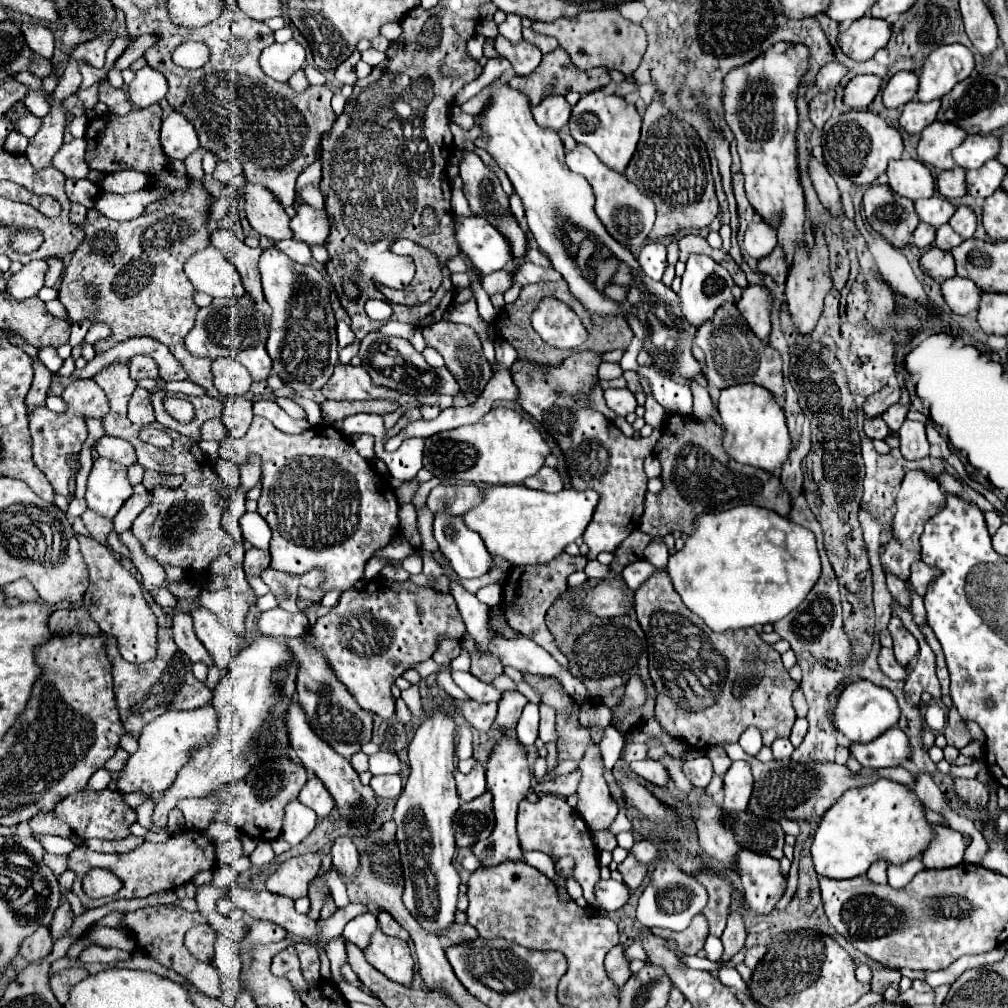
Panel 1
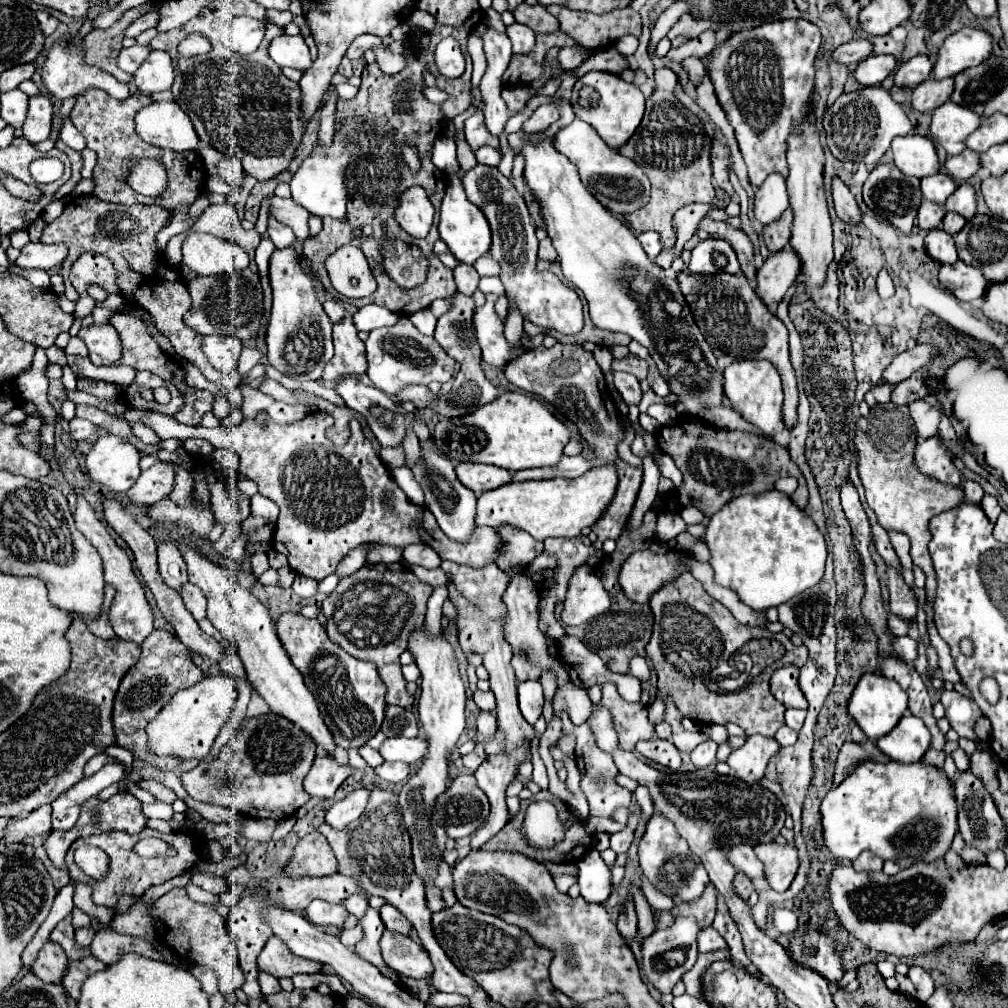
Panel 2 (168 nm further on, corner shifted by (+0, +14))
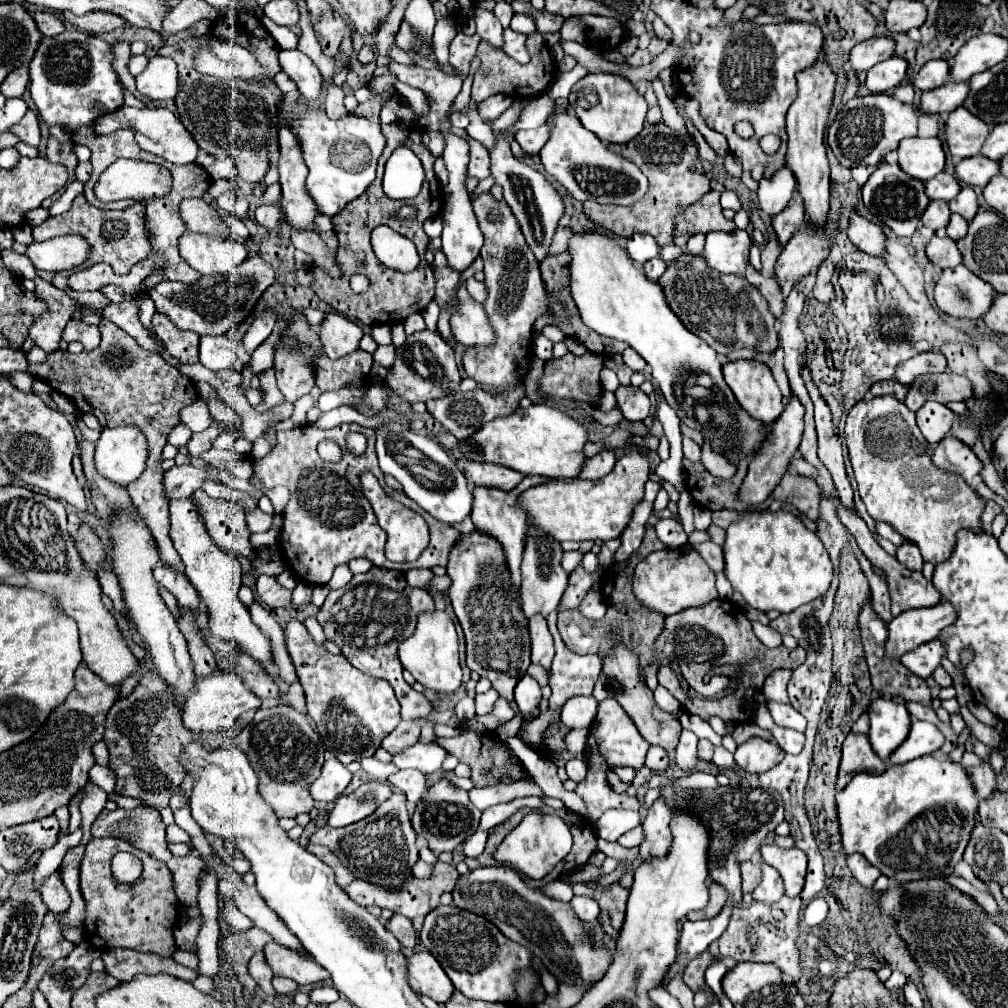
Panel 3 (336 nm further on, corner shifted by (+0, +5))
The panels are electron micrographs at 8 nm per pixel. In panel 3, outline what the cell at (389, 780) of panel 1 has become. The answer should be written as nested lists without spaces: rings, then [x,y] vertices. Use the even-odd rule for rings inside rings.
[[[398,770],[388,778],[388,784],[392,788],[402,790],[408,796],[416,794],[416,802],[422,798],[422,792],[426,790],[426,776],[418,770]]]

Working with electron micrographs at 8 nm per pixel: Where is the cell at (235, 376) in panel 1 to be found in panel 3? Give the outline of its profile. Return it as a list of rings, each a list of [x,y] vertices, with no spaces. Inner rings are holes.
[[[202,336],[200,338],[200,362],[214,372],[234,368],[236,342],[228,336]]]

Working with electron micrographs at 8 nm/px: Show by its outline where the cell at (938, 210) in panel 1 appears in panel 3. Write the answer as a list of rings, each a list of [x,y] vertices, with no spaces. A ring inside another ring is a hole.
[[[940,172],[938,176],[926,182],[926,194],[930,200],[950,202],[952,198],[958,196],[958,192],[960,192],[960,182],[946,172]]]

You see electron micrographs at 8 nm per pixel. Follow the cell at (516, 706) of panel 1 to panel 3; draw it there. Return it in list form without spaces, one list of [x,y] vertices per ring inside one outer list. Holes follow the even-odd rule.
[[[534,616],[528,622],[528,632],[530,632],[530,646],[532,646],[532,664],[542,666],[544,670],[550,670],[552,656],[554,656],[554,644],[552,636],[548,632],[546,620],[540,616]]]

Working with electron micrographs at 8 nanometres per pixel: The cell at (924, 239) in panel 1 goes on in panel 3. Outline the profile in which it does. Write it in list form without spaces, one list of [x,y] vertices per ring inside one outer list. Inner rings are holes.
[[[930,202],[924,216],[922,216],[922,222],[924,222],[926,228],[930,228],[934,232],[946,228],[946,224],[950,222],[948,204],[946,202]]]

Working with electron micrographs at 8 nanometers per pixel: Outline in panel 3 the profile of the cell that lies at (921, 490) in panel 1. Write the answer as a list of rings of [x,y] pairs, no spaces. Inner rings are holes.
[[[946,436],[934,450],[932,462],[944,472],[960,474],[968,484],[982,470],[982,462],[974,456],[974,452],[960,440]]]

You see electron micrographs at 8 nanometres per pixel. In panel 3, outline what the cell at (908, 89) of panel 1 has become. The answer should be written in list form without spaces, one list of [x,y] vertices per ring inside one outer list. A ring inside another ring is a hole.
[[[930,60],[926,62],[920,72],[914,76],[912,84],[918,90],[932,90],[942,86],[948,80],[948,64],[944,60]]]

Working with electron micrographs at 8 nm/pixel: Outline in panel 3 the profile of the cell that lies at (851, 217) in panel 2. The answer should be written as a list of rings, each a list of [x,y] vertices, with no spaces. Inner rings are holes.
[[[856,212],[850,214],[846,234],[852,240],[852,244],[856,244],[862,252],[868,252],[874,256],[880,256],[884,252],[884,232],[880,230],[880,226],[858,216]]]

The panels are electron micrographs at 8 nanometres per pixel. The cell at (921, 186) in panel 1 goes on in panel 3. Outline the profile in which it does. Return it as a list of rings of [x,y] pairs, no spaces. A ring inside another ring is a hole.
[[[908,138],[898,146],[900,168],[920,182],[926,182],[944,170],[944,150],[938,138]]]

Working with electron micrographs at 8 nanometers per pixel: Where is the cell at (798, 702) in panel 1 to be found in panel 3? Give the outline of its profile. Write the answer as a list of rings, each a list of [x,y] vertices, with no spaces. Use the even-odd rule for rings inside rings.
[[[776,670],[776,672],[772,672],[766,678],[764,690],[762,690],[766,700],[774,700],[774,702],[780,702],[780,704],[790,704],[788,702],[788,694],[786,694],[786,684],[790,682],[790,676],[792,676],[790,670]]]

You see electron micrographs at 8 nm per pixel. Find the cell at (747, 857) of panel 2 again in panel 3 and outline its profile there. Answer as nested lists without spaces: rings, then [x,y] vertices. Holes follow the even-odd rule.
[[[762,864],[762,882],[758,890],[754,890],[756,902],[776,902],[784,896],[784,886],[778,870],[774,870],[768,864]]]

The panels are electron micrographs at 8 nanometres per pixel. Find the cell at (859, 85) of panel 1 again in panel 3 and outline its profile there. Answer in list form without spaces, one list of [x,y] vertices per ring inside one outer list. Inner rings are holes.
[[[892,56],[876,66],[872,66],[866,74],[866,88],[870,92],[888,92],[900,84],[900,80],[906,76],[908,62],[904,58]]]

